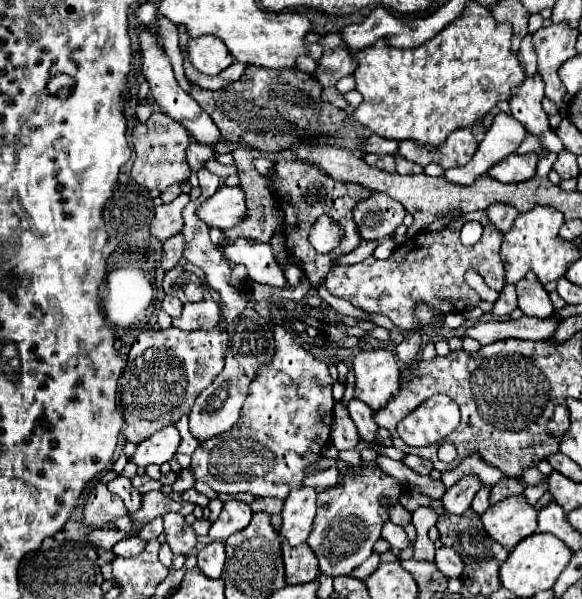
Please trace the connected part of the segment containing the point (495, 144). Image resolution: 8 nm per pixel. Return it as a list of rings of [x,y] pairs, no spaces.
[[[498,113],[490,129],[486,131],[482,143],[478,145],[474,157],[464,167],[446,169],[444,177],[452,183],[472,185],[478,175],[488,173],[490,167],[494,167],[508,155],[516,153],[518,145],[524,141],[526,135],[528,131],[520,121],[516,121],[508,113]]]

